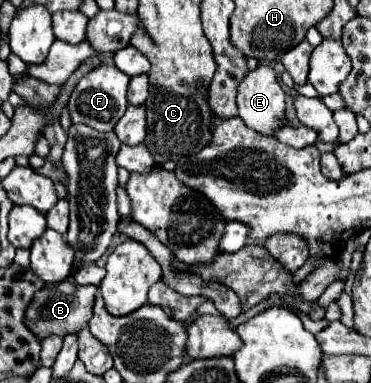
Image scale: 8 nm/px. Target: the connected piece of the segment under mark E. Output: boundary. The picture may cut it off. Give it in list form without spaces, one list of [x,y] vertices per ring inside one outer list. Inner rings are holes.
[[[258,66],[238,86],[238,116],[262,136],[274,136],[284,122],[284,92],[272,68]]]

